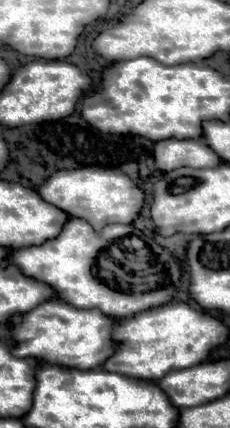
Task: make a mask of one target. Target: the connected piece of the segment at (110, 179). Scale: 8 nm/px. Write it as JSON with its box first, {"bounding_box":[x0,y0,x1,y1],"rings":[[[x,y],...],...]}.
{"bounding_box":[36,167,144,227],"rings":[[[78,167],[78,169],[60,169],[52,173],[40,187],[36,187],[38,195],[62,209],[68,217],[80,217],[92,223],[92,227],[104,227],[110,223],[132,223],[132,219],[140,213],[144,203],[144,193],[134,181],[122,173],[112,173],[104,167]]]}

